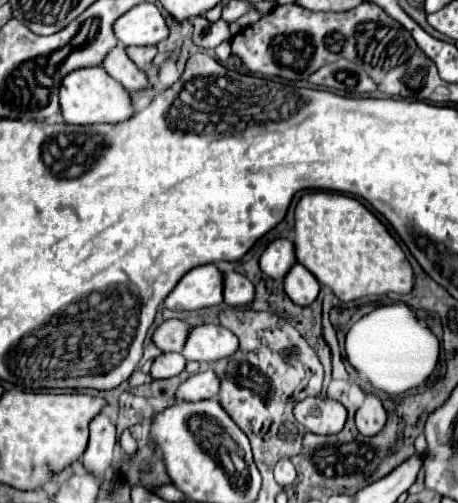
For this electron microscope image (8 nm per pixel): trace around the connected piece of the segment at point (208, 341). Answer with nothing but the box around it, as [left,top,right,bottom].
[182,325,238,361]

